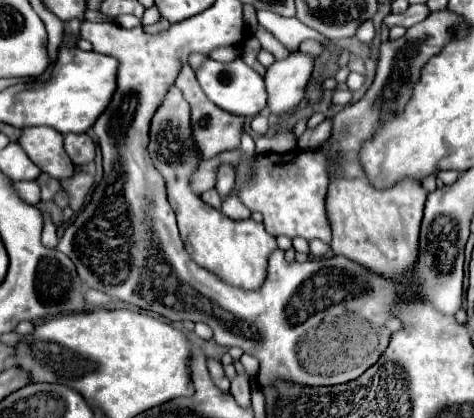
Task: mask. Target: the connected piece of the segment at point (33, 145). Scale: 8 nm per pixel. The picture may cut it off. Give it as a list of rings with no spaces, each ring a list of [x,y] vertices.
[[[49,126],[23,128],[23,134],[17,142],[41,172],[47,172],[59,180],[73,174],[73,162],[63,150],[63,134],[57,130]]]

